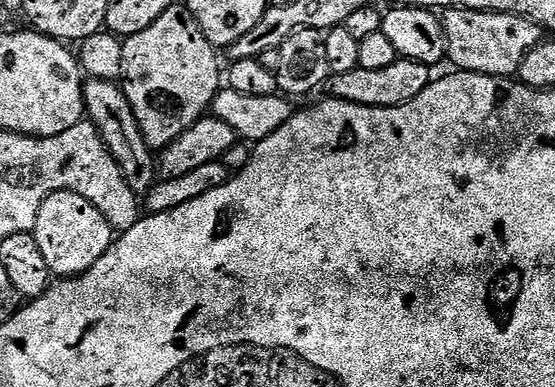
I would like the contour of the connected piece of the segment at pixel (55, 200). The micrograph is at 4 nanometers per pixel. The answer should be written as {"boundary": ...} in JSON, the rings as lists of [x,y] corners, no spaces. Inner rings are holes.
{"boundary":[[[73,191],[50,193],[46,201],[42,201],[42,209],[38,209],[38,221],[34,232],[38,246],[42,248],[42,257],[46,265],[50,265],[53,276],[71,277],[81,275],[110,249],[114,242],[112,226],[106,221],[104,214],[93,203],[86,201]]]}

